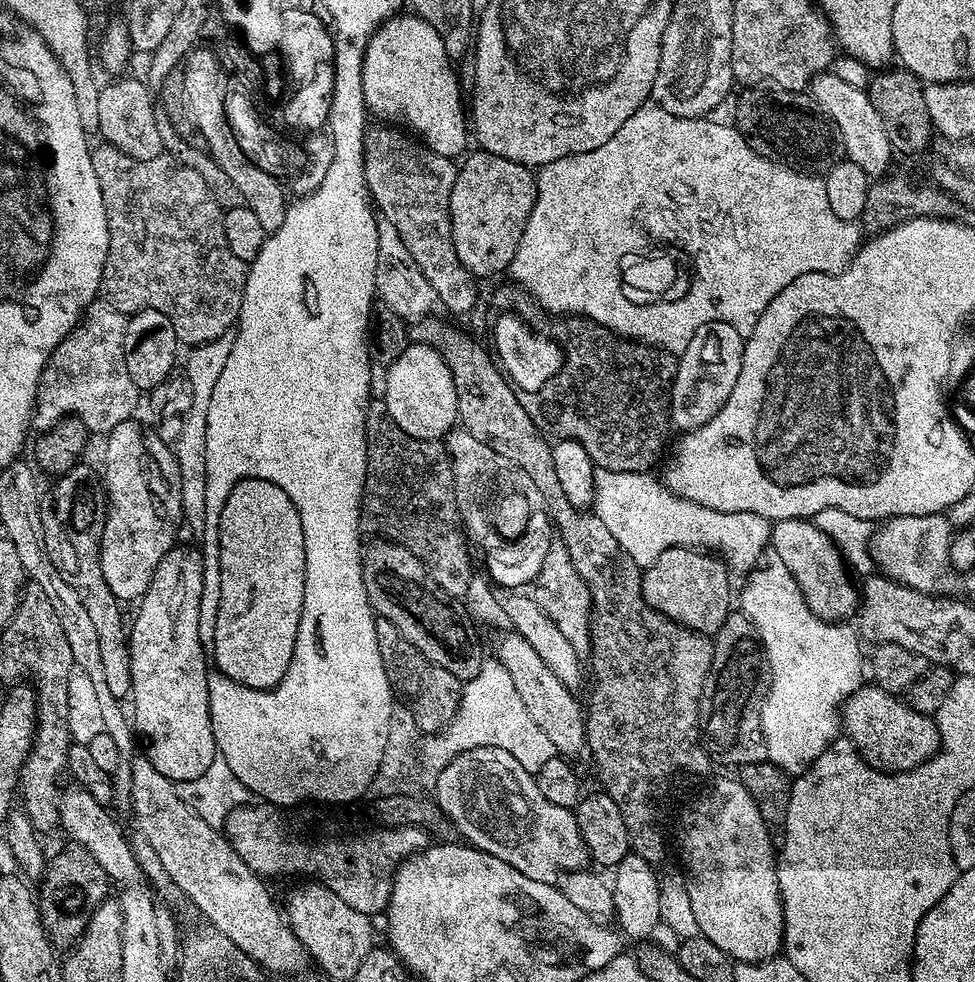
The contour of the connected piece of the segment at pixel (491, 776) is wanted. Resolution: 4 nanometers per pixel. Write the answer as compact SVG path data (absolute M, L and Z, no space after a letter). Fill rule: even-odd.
M478 746L458 754L438 773L435 780L435 802L459 835L473 848L494 858L502 858L502 862L514 866L514 870L526 874L526 878L556 884L568 872L579 872L589 867L588 847L580 833L575 811L554 806L554 802L546 802L546 798L542 798L542 790L538 790L535 775L523 760L514 758L514 754L506 754L506 750L498 746Z

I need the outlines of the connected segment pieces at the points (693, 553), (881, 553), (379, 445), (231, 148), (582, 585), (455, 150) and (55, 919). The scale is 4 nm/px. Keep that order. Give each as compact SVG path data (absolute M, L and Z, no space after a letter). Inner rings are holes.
M671 548L662 554L658 554L656 561L643 569L642 595L644 595L646 604L654 610L666 614L666 618L670 618L694 632L700 632L703 636L712 638L715 637L716 631L722 626L722 622L726 622L734 604L734 592L732 596L732 588L728 585L728 576L730 577L730 572L724 561L707 550Z
M947 515L894 516L873 531L874 556L881 560L879 571L919 592L935 593L936 583L950 572L954 527Z
M372 414L369 415L366 425L368 477L364 483L363 519L367 527L369 524L376 534L402 545L406 550L410 550L410 554L417 556L446 595L453 598L467 597L474 569L472 569L472 556L468 553L470 540L456 510L452 461L449 460L448 451L441 441L410 438L410 434L395 426L389 426L383 419L381 420L376 414Z
M197 46L191 49L187 53L186 59L188 60L188 84L184 84L184 104L188 104L188 116L192 116L192 120L196 120L196 124L200 124L200 132L204 132L204 136L208 136L208 140L212 140L212 152L216 152L216 160L220 160L220 164L224 164L224 172L232 181L236 180L234 185L240 184L240 192L244 192L244 196L248 196L248 200L252 200L249 209L254 210L254 214L258 214L265 233L276 232L278 226L282 226L286 207L283 188L285 185L255 165L239 145L224 105L228 80L225 65L208 46Z
M553 539L550 554L546 554L546 562L542 562L542 570L538 570L538 578L534 578L530 585L532 600L543 612L562 630L562 634L574 646L574 650L582 658L589 655L592 647L592 626L590 623L590 609L592 599L586 582L582 582L582 574L574 570L574 562L570 560L570 550L563 540Z
M415 14L404 15L391 16L368 39L362 62L365 109L377 121L411 130L434 154L463 157L468 140L470 144L470 120L452 69L453 57L446 54L446 46L430 22Z
M70 842L53 859L47 861L38 884L37 904L40 921L55 947L75 945L89 924L94 910L109 897L108 875L94 856L80 844Z

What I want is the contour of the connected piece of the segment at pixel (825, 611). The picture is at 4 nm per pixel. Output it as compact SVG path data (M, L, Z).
M811 519L775 521L770 548L782 558L782 562L786 562L786 570L790 570L794 582L798 582L814 615L829 622L844 622L857 611L858 588L848 577L849 565L832 539L818 530Z

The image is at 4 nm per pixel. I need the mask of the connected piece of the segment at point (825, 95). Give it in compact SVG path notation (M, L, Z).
M829 70L812 79L810 95L819 104L825 117L836 125L842 152L847 159L862 166L862 170L866 170L870 178L883 177L893 167L891 164L894 149L888 140L886 126L865 89L850 86L850 82L842 82L842 78L838 78L835 71Z

